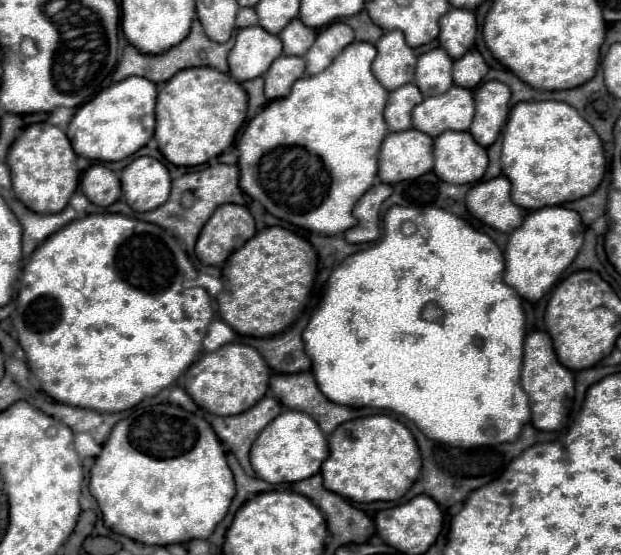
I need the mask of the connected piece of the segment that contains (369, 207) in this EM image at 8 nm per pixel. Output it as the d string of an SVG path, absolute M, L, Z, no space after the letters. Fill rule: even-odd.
M376 182L354 206L352 214L358 220L358 224L344 234L344 238L350 244L364 244L364 242L374 242L380 236L380 206L382 202L392 194L392 186L384 182Z

